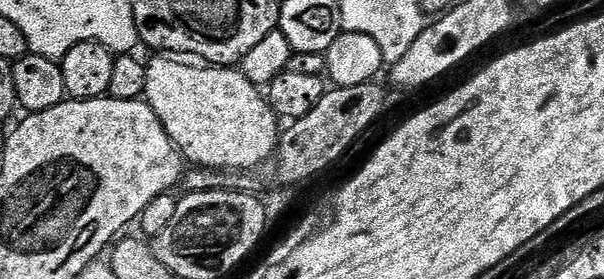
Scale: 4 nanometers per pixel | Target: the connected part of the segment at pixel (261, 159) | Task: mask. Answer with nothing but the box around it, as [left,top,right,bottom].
[144,54,279,169]

